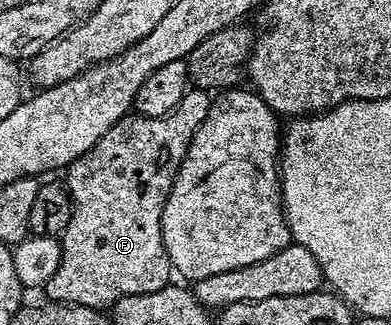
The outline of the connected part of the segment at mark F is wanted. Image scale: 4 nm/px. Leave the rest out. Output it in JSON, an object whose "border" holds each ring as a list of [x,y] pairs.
{"border":[[[189,88],[166,116],[151,118],[129,113],[118,120],[118,124],[114,124],[114,128],[110,128],[110,132],[106,132],[106,136],[102,136],[94,148],[90,148],[90,152],[70,163],[66,168],[66,185],[68,195],[72,198],[70,224],[66,224],[60,238],[62,256],[58,270],[42,287],[43,293],[48,293],[53,303],[108,308],[127,294],[158,292],[163,286],[169,285],[171,278],[168,277],[173,277],[174,271],[168,253],[164,251],[160,227],[162,208],[190,148],[190,140],[202,120],[206,120],[206,112],[210,112],[211,107],[209,91]]]}

